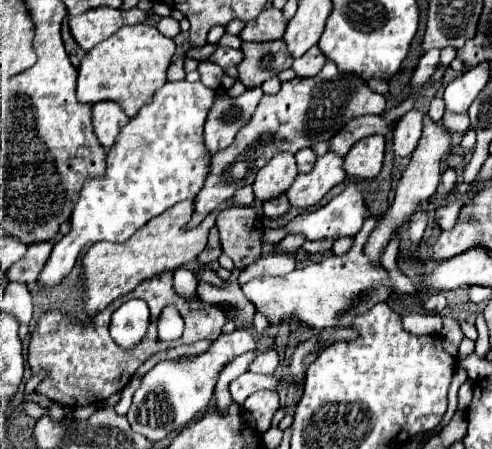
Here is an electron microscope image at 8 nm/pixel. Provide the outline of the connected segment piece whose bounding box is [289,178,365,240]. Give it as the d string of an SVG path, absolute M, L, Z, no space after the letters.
M347 178L345 184L345 190L329 204L321 206L311 214L301 214L291 220L289 232L299 232L307 240L337 240L343 236L355 236L363 226L363 192L353 178Z

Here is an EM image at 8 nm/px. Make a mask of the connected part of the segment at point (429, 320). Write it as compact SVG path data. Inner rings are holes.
M405 314L403 324L407 330L415 334L439 334L443 328L441 316L427 316L427 314Z

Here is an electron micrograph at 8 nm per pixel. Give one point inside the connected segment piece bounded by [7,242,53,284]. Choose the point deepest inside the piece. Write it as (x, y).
(25, 271)

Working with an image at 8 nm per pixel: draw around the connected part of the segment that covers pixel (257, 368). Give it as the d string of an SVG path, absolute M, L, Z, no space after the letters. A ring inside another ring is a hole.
M269 350L269 352L259 354L259 356L251 362L249 372L253 372L253 374L273 374L277 366L279 366L279 356L277 356L275 350Z

